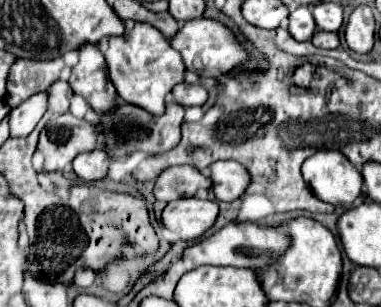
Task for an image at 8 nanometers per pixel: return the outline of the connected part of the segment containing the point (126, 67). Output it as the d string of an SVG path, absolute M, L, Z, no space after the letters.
M133 23L133 27L127 25L123 37L111 37L107 43L105 59L109 77L123 103L137 105L153 115L163 115L167 95L177 83L183 83L185 77L185 65L179 51L171 49L169 39L147 23Z

